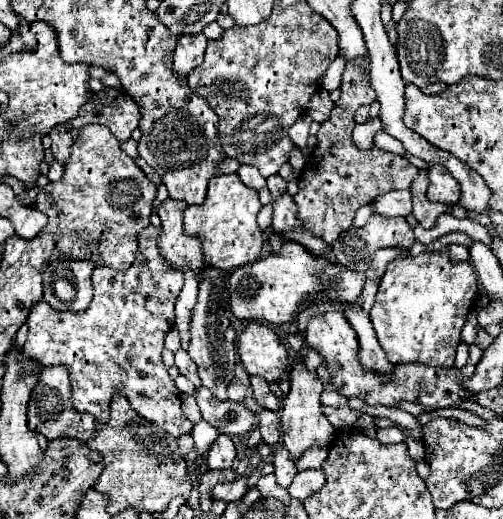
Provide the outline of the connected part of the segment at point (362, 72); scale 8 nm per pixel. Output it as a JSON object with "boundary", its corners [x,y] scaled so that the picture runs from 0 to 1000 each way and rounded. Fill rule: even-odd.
{"boundary":[[[720,108],[720,116],[688,119],[676,166],[680,185],[672,200],[664,200],[656,227],[636,243],[628,258],[632,281],[620,289],[616,308],[608,312],[600,339],[592,347],[592,374],[588,374],[592,382],[584,378],[596,435],[652,470],[660,470],[684,443],[700,435],[704,412],[716,397],[744,389],[751,378],[775,366],[815,362],[815,355],[831,343],[835,331],[827,320],[819,320],[807,304],[791,297],[755,289],[748,281],[716,289],[700,274],[700,250],[708,243],[704,216],[720,200],[740,200],[748,193],[744,170],[736,162],[732,127],[736,127],[732,108]]]}

